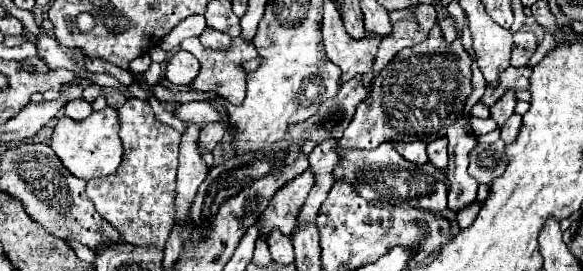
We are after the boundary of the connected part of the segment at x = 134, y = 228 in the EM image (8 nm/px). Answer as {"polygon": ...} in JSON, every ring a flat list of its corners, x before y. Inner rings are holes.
{"polygon":[[129,99,123,107,117,109,117,115,125,149,123,161,117,173,91,179,87,183,87,197,95,203,97,213,119,231,125,243,143,247,155,245,163,249,175,225,175,175,181,133,171,125,157,121,147,101]]}

